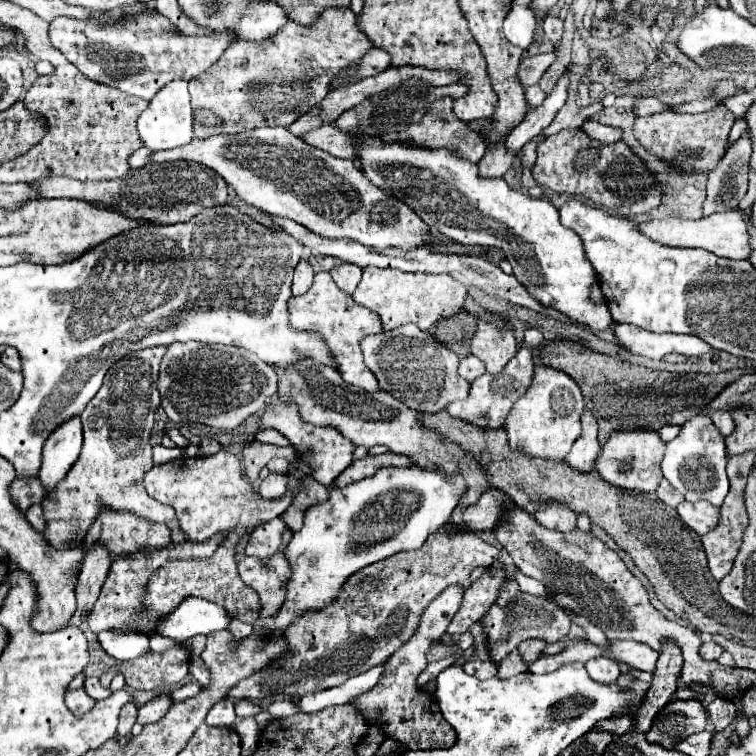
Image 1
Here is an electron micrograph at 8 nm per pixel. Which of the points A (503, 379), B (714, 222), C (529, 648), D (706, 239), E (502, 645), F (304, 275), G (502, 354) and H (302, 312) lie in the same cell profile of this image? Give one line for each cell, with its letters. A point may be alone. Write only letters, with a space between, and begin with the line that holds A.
A
B D
C
E
F
G
H

